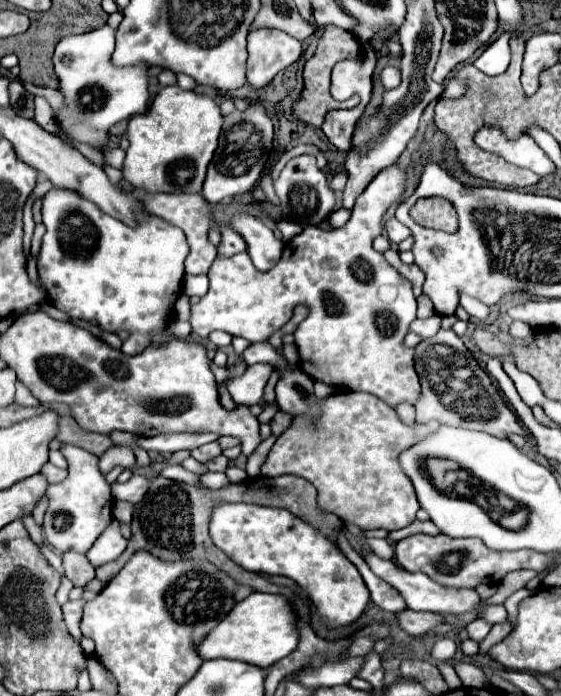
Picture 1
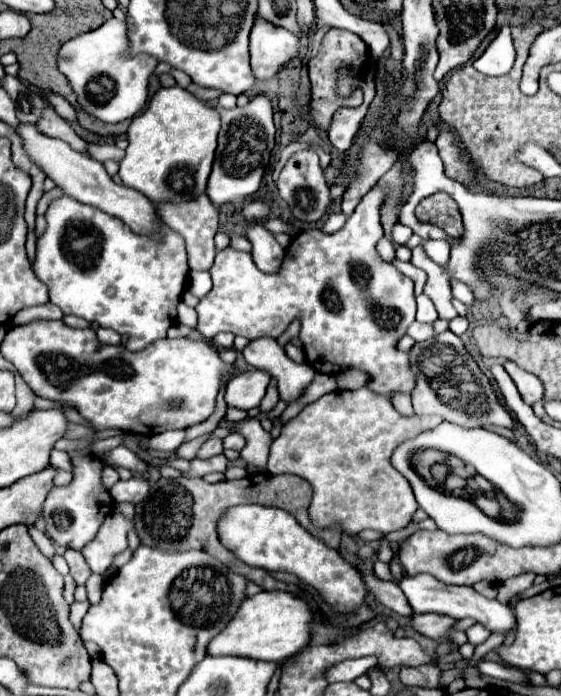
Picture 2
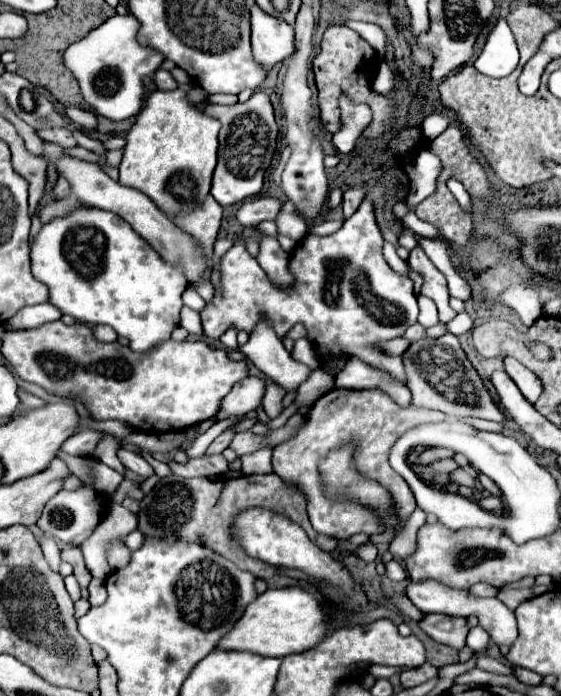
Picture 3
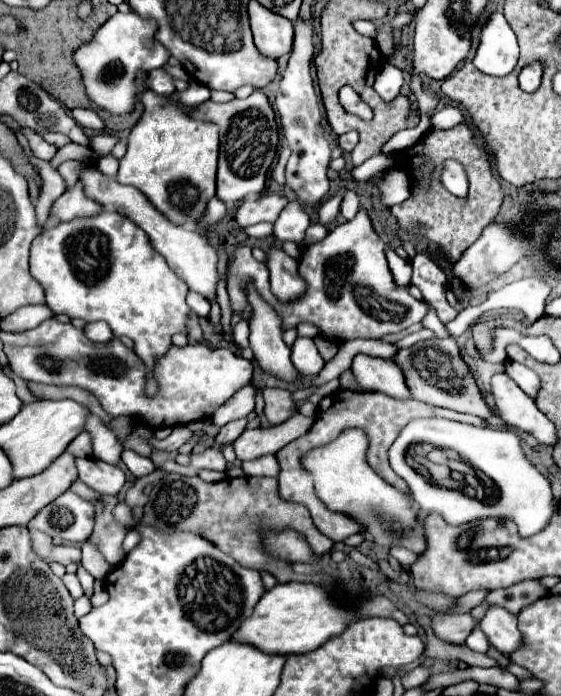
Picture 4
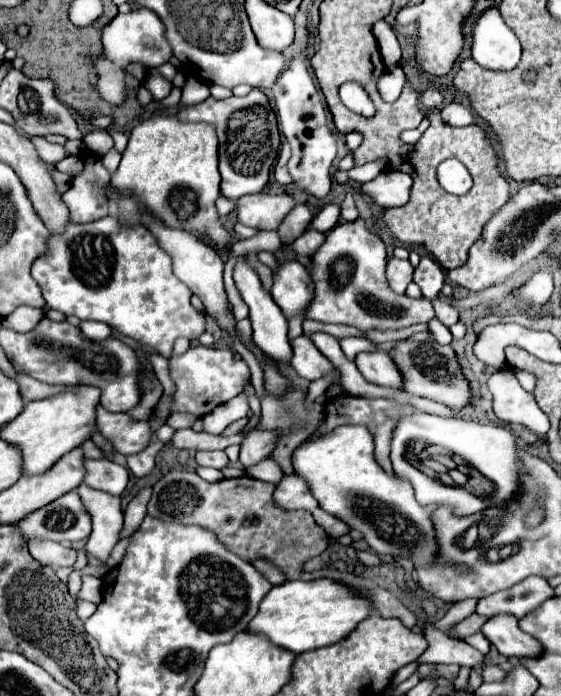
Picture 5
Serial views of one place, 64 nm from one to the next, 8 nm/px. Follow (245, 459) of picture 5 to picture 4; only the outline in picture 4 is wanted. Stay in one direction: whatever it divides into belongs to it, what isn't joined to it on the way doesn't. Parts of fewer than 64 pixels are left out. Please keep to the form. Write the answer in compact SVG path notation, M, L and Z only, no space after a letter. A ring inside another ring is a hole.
M294 414L286 422L272 426L272 428L246 428L236 442L232 444L236 450L238 460L254 460L264 454L276 454L294 438L308 432L314 418L306 418L302 414Z

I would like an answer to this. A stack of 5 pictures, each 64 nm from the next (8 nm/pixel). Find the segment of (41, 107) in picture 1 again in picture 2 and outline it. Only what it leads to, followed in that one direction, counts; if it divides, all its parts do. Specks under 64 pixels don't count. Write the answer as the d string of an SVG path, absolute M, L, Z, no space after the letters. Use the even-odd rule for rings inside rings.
M46 104L44 112L42 112L40 120L38 120L38 128L40 128L40 132L44 132L46 136L60 138L60 140L68 142L74 150L88 154L88 144L86 144L86 140L80 138L80 136L68 126L68 122L66 122L64 118L60 118L60 116L52 110L52 106L48 106L48 104Z

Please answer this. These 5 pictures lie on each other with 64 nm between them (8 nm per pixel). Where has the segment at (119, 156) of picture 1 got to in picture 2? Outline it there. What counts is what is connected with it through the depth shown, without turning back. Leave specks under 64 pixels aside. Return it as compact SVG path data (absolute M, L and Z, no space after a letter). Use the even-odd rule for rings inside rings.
M88 144L88 152L92 158L100 162L106 162L106 160L120 162L124 158L124 150L120 150L118 146L108 146L108 144Z

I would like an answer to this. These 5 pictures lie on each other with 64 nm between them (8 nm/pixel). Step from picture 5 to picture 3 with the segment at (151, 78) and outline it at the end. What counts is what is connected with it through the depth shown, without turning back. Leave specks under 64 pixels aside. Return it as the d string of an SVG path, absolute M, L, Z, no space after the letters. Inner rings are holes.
M158 70L156 74L154 74L154 82L156 82L156 86L160 88L160 90L174 90L174 88L178 88L178 84L176 84L176 80L170 76L170 72L166 72L166 70Z

